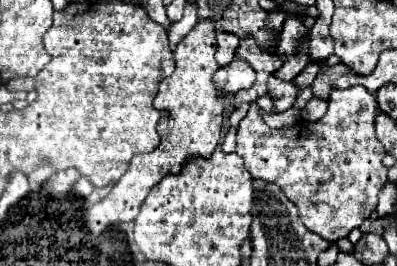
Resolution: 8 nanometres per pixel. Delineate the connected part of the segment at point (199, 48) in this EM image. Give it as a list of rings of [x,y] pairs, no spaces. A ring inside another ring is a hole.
[[[200,20],[192,28],[192,32],[178,44],[174,52],[176,70],[170,78],[164,78],[160,82],[160,90],[152,104],[156,110],[168,112],[168,115],[162,115],[157,126],[162,139],[160,146],[150,154],[138,154],[136,158],[132,158],[130,168],[120,178],[120,182],[112,186],[110,194],[84,212],[82,218],[88,232],[98,236],[110,226],[122,222],[134,222],[150,188],[156,186],[166,174],[180,174],[182,166],[192,158],[212,156],[212,152],[220,142],[222,110],[224,110],[224,100],[216,92],[212,82],[212,76],[218,70],[214,54],[216,54],[216,30],[210,20]]]

